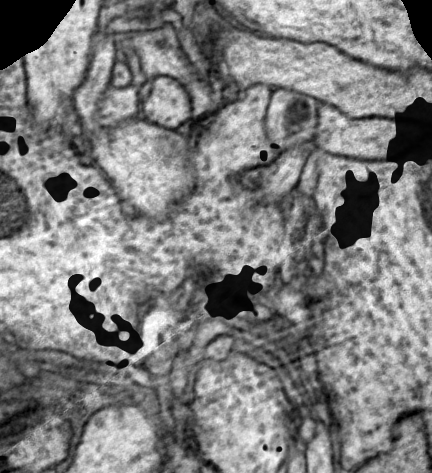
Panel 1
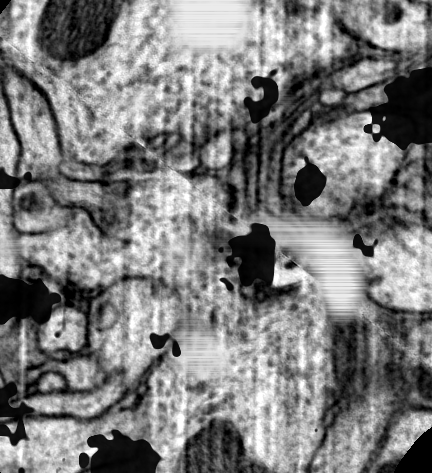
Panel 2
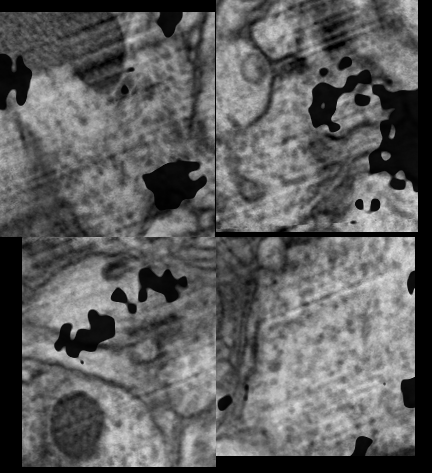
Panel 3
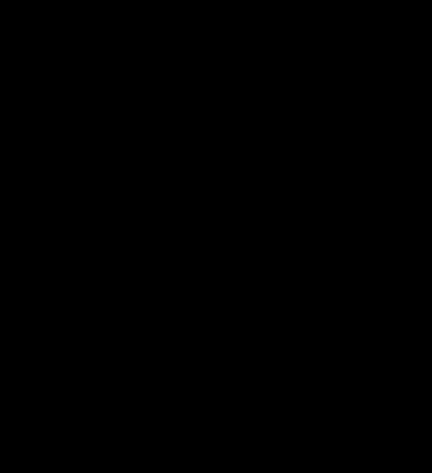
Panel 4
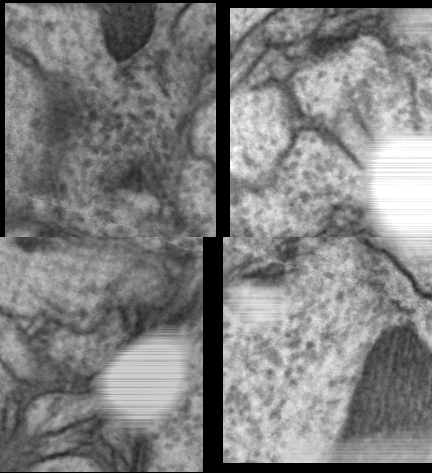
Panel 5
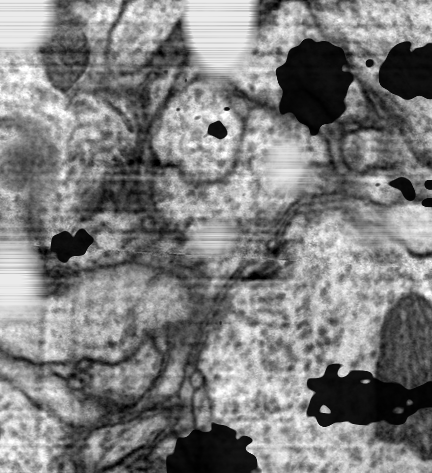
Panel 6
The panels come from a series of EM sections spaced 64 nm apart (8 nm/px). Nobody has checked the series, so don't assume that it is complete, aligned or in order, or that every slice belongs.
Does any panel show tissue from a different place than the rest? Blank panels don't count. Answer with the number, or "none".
none

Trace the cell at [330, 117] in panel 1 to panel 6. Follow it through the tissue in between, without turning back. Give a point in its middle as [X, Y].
[418, 223]

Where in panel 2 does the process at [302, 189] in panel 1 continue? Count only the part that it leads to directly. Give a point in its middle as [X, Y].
[70, 168]

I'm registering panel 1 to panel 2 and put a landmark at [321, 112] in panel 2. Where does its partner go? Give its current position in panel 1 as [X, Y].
[296, 415]

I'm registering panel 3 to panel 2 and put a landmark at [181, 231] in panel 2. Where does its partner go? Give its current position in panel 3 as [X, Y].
[251, 183]

